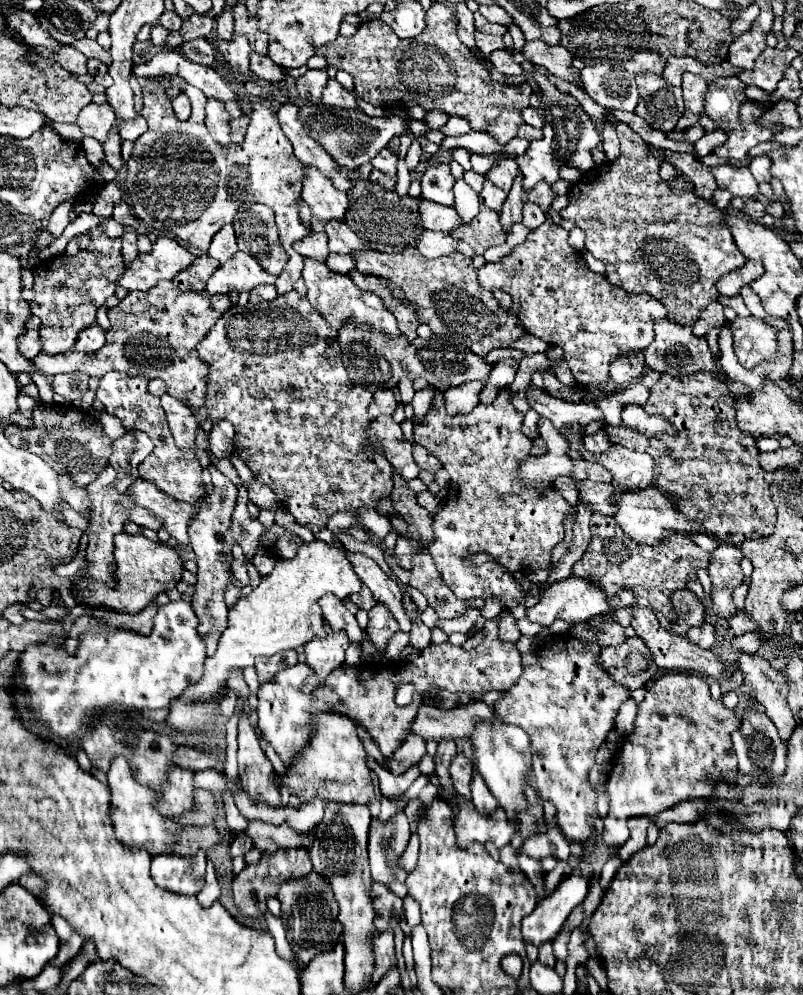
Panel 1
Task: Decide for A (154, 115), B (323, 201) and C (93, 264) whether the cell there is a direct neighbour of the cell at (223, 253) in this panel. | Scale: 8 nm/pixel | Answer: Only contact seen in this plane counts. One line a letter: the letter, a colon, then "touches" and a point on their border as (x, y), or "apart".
A: touches (215, 234)
B: apart
C: apart

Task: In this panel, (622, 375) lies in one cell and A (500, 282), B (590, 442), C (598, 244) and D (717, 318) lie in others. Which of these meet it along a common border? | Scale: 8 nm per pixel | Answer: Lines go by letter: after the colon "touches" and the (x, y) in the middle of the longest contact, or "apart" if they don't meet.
A: touches (616, 359)
B: apart
C: apart
D: apart

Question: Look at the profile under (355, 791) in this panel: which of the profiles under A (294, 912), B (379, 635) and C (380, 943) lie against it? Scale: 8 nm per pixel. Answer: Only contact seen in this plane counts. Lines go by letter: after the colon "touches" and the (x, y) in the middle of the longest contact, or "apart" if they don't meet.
A: apart
B: apart
C: apart

